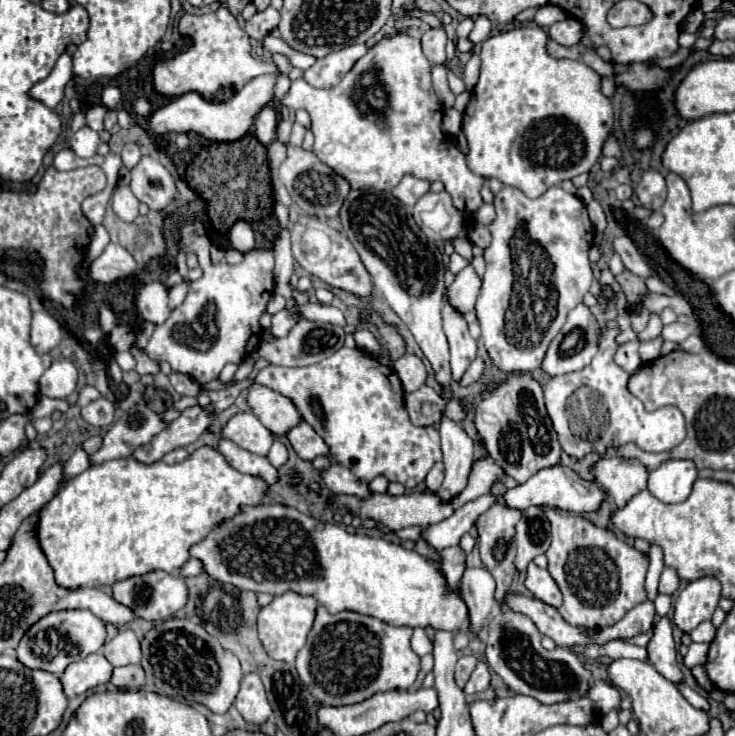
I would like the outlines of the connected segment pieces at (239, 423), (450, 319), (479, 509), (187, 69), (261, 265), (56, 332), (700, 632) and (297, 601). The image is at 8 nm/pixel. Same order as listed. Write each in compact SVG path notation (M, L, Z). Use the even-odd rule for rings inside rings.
M237 412L221 430L221 438L227 438L235 442L239 448L249 450L259 456L267 456L273 436L271 432L261 424L261 420L251 412Z
M445 288L443 298L445 298L445 304L443 304L443 330L447 334L449 348L451 348L453 380L459 382L463 372L467 370L467 366L475 360L477 342L469 334L469 326L467 326L465 316L459 310L451 308L451 304L447 300L447 288Z
M491 494L479 496L467 504L463 504L461 508L457 508L447 520L441 520L439 524L431 524L427 528L423 528L421 538L431 544L437 550L445 550L451 546L459 544L459 538L469 532L475 524L475 520L495 502L495 498Z
M227 6L217 12L203 16L183 14L179 22L179 32L193 40L193 46L173 58L159 60L153 68L153 88L169 98L181 96L185 92L197 92L201 96L211 96L213 100L223 86L245 86L251 78L259 74L279 74L279 68L271 60L261 60L251 54L249 36L239 28L235 16L229 14Z
M197 238L187 250L195 252L203 276L189 282L187 298L171 316L155 326L155 332L145 348L151 360L165 360L173 372L187 374L199 384L215 380L225 364L239 364L261 342L259 316L265 312L273 294L273 252L251 250L239 264L213 264L205 238Z
M35 312L33 324L31 324L31 346L37 354L49 354L53 348L59 346L63 338L61 324L47 312Z
M701 622L689 636L693 642L711 642L715 638L715 626L711 622Z
M285 592L281 596L275 596L271 604L267 604L267 606L261 608L261 612L257 616L259 640L261 640L263 648L265 648L265 652L273 660L295 662L295 656L303 648L305 638L307 638L307 634L309 634L309 630L313 626L315 608L317 608L317 600L315 598L301 596L301 594L295 594L295 592Z

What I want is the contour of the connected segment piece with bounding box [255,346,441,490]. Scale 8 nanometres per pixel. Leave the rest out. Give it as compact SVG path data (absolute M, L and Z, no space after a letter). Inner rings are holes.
M343 346L333 356L321 360L319 364L303 368L285 368L269 364L267 368L259 370L255 382L291 398L297 404L297 410L301 412L305 422L311 424L313 430L329 444L335 460L365 482L371 482L375 476L385 476L389 478L389 482L399 482L407 490L413 490L417 484L425 480L433 464L441 460L439 432L431 426L417 428L411 424L407 410L403 408L401 380L395 376L393 368L379 364L375 358L371 358L359 348Z

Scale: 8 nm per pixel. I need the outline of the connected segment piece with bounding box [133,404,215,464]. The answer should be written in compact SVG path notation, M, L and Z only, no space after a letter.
M199 404L185 408L181 412L181 416L173 422L169 422L169 426L159 432L147 446L139 446L133 452L133 458L143 462L143 464L151 464L161 460L161 456L165 456L167 452L179 448L179 446L187 446L193 444L213 422L213 414L215 410L203 408Z

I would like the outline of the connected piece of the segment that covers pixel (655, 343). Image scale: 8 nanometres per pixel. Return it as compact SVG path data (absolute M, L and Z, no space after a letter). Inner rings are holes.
M655 338L651 342L641 342L641 348L639 348L641 360L643 362L651 362L651 360L659 358L661 356L661 344L663 344L661 338Z

